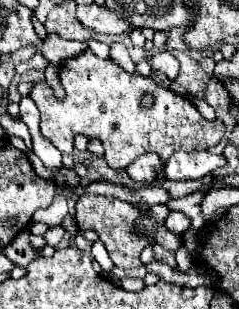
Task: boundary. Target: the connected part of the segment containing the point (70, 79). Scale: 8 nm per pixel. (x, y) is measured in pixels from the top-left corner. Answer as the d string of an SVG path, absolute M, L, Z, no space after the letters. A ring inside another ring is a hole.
M89 48L69 58L59 74L67 92L65 98L55 98L47 82L37 82L29 96L41 114L41 134L63 154L71 154L73 138L85 134L87 138L99 138L103 142L105 160L111 168L127 168L145 152L157 152L161 160L167 160L177 150L209 150L223 138L223 122L205 120L189 98L161 88L153 78L125 72L113 60L97 58ZM143 92L153 92L155 96L155 104L147 110L139 106Z

